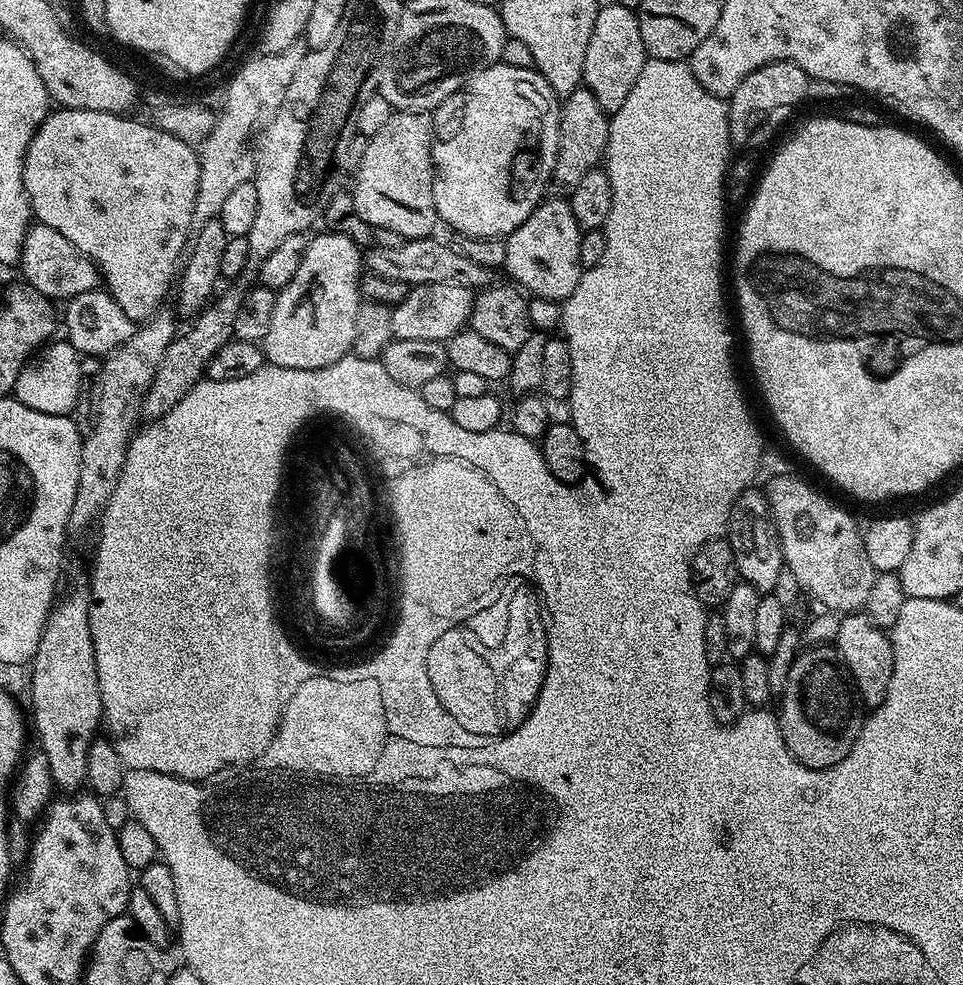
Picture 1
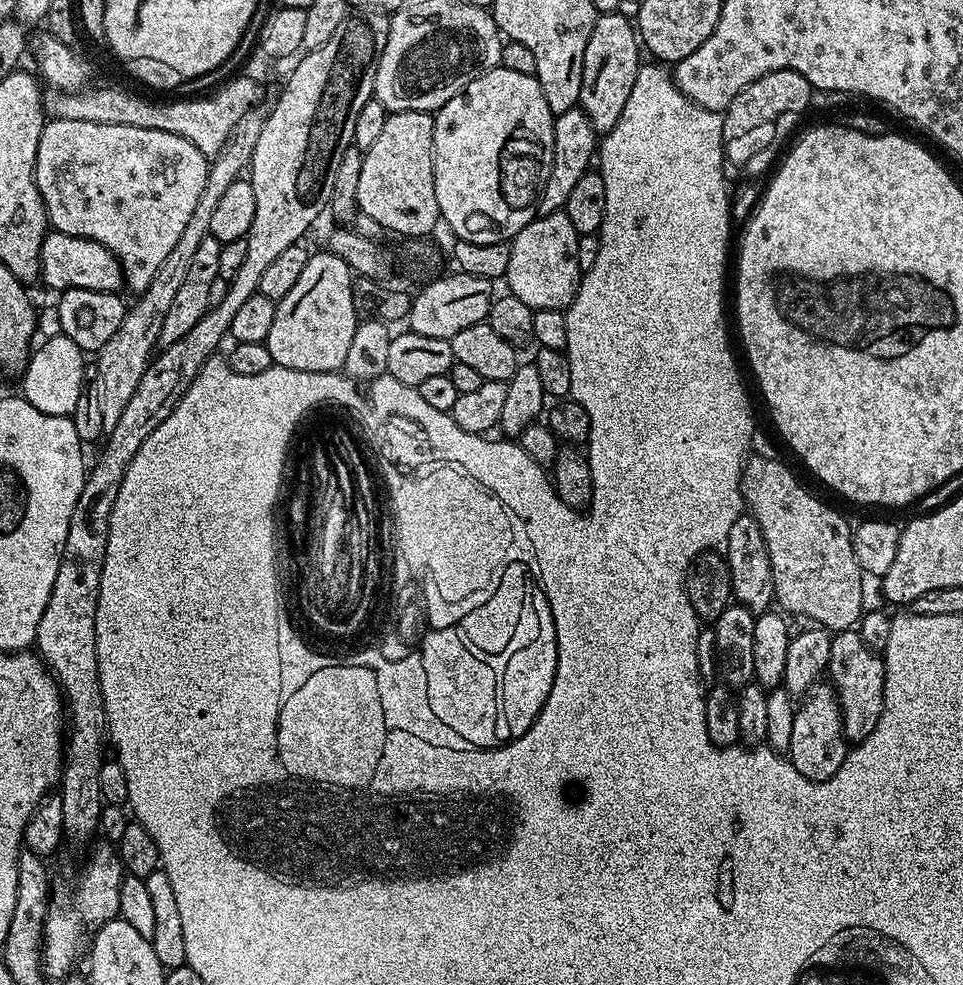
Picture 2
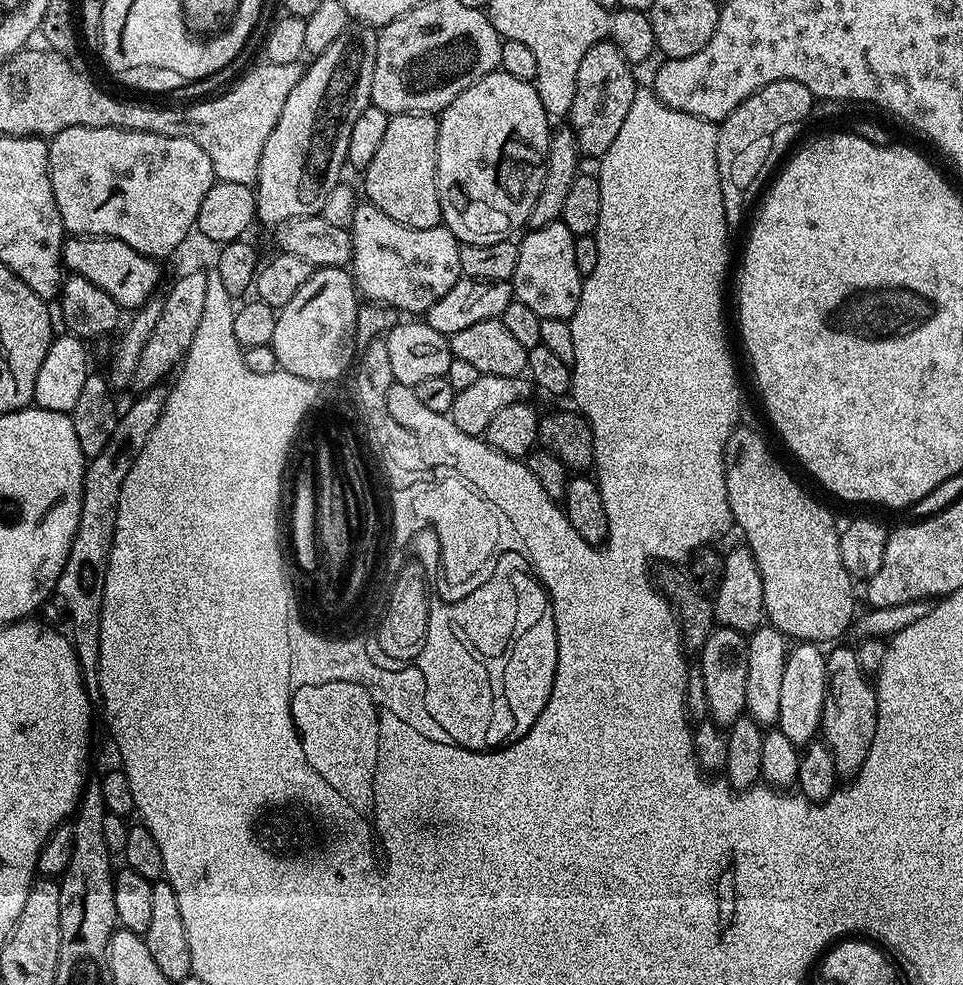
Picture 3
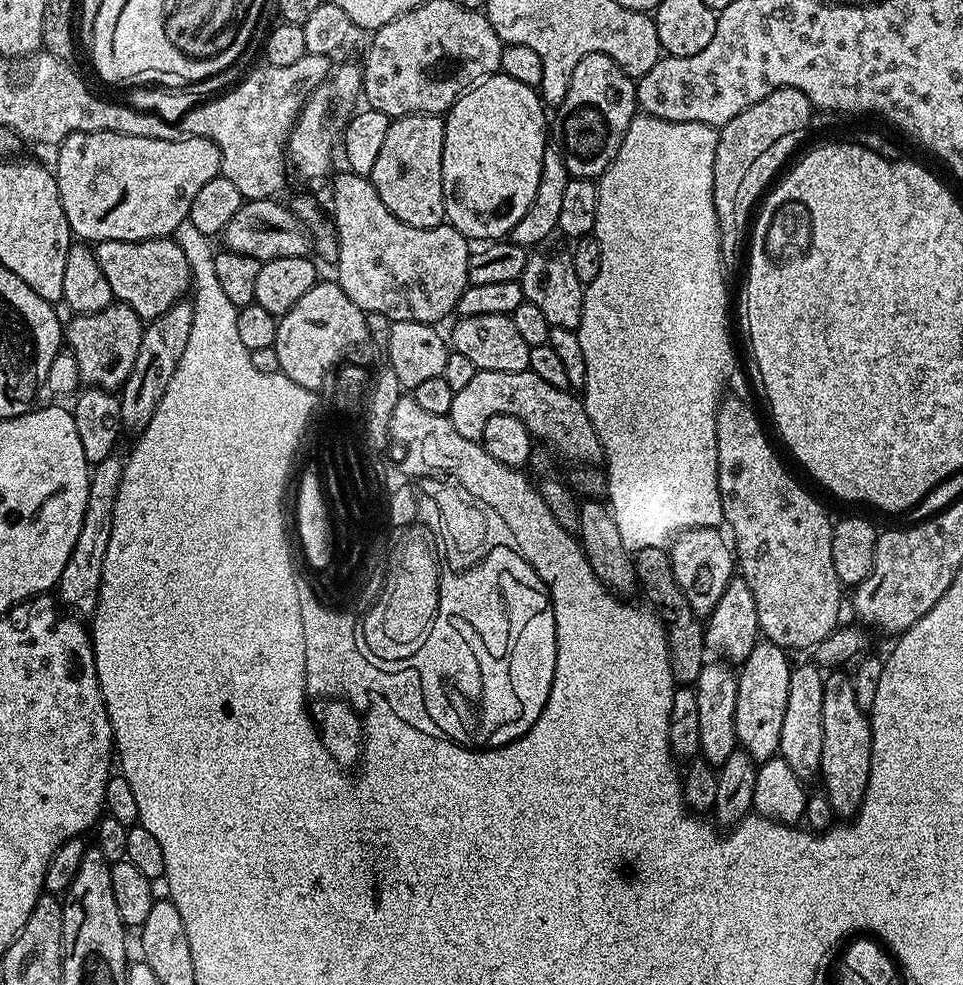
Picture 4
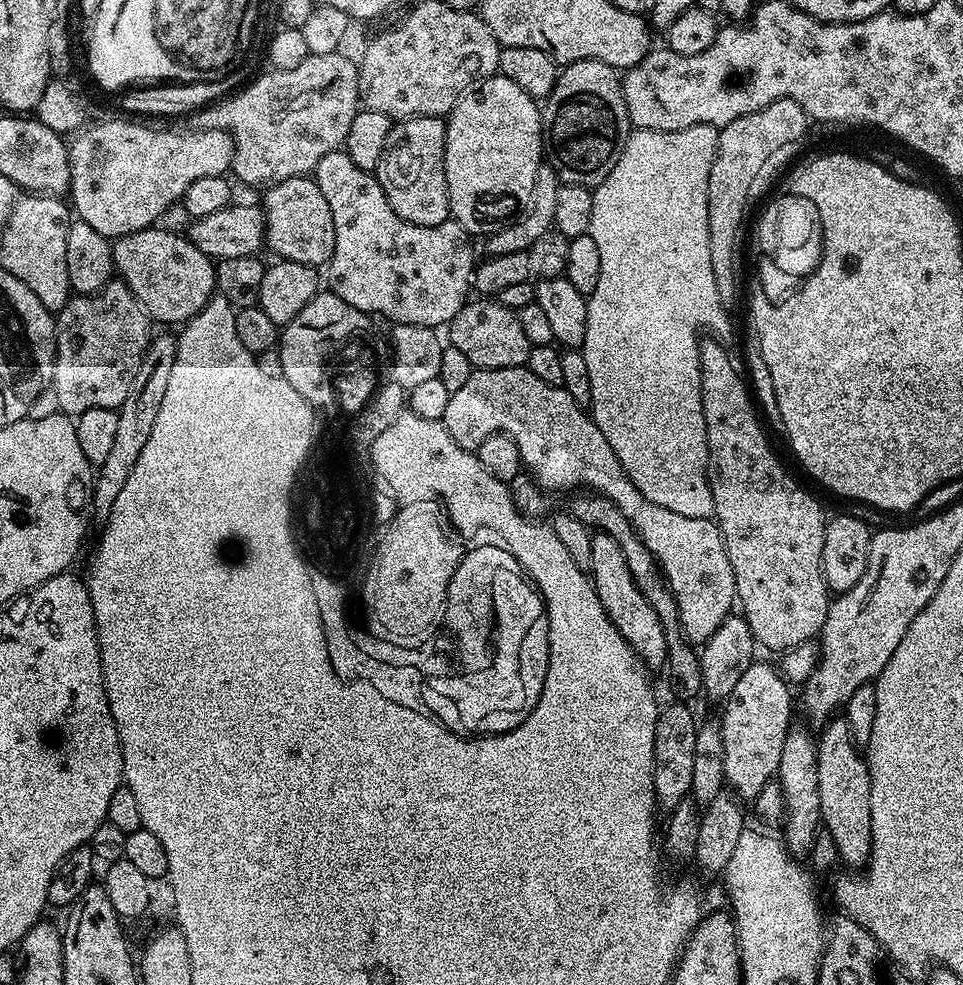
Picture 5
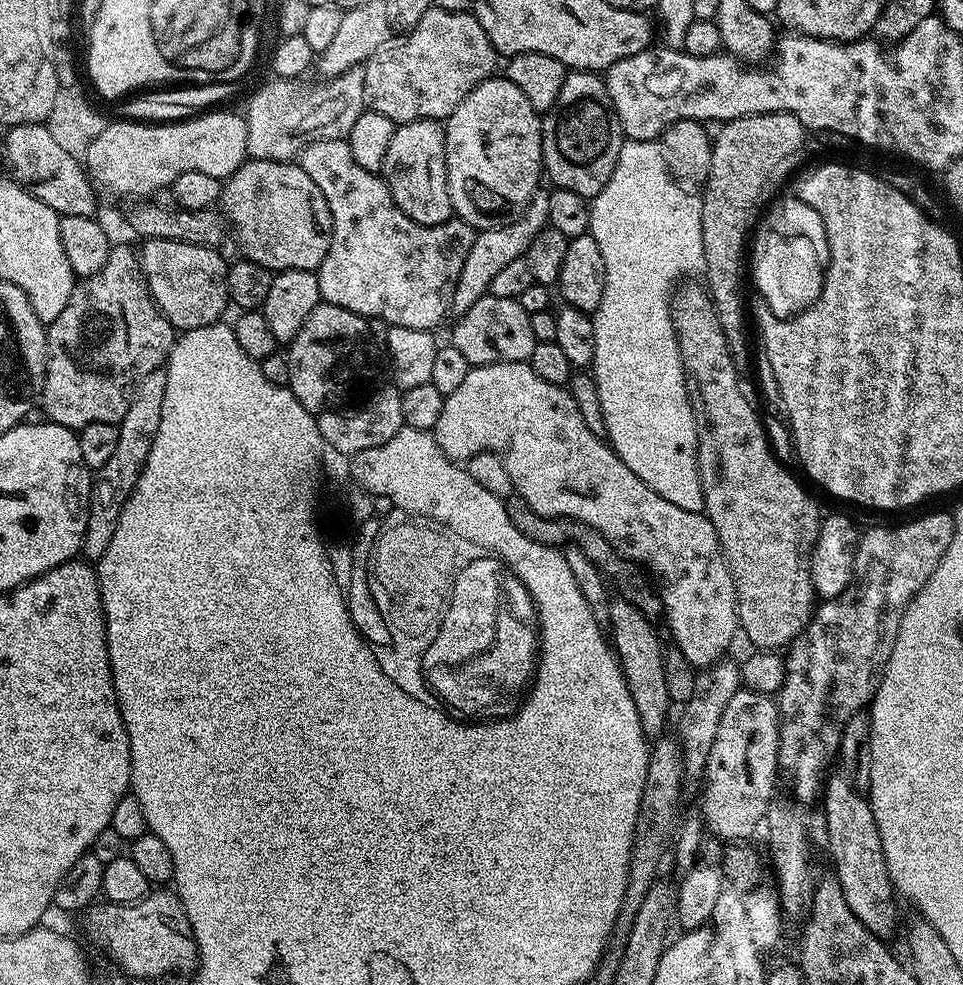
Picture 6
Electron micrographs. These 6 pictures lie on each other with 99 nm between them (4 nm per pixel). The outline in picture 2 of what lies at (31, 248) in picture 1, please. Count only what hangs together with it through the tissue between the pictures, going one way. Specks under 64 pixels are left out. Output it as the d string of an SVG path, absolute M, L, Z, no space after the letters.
M55 230L49 231L42 242L40 280L46 287L56 288L57 293L71 288L119 293L125 287L124 271L120 269L120 263L116 261L113 252L106 250L106 246L102 246L102 242L62 234Z

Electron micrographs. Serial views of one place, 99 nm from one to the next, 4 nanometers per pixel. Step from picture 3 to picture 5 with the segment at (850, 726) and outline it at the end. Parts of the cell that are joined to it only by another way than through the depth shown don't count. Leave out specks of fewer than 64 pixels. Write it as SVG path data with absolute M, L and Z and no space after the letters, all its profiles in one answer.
M832 718L823 725L816 740L818 754L818 802L823 831L834 838L838 846L839 863L849 864L852 870L867 865L872 854L872 811L870 810L870 782L872 775L867 759L852 740L848 723Z

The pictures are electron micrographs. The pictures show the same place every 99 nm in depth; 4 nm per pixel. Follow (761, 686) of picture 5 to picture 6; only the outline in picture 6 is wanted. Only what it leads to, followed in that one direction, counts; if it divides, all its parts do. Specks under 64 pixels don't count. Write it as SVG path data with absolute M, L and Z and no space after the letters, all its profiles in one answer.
M741 687L740 691L734 694L734 698L730 698L730 702L726 702L726 711L722 713L722 722L718 726L718 734L714 737L714 746L710 749L710 758L704 767L704 779L702 781L702 792L704 788L704 801L698 809L699 815L704 821L705 829L709 833L712 832L716 836L721 836L724 840L732 840L728 842L744 842L748 835L755 830L756 827L761 827L764 824L764 815L768 812L776 792L776 776L778 777L778 742L780 741L780 709L777 701L773 699L767 692L753 692L751 688Z

